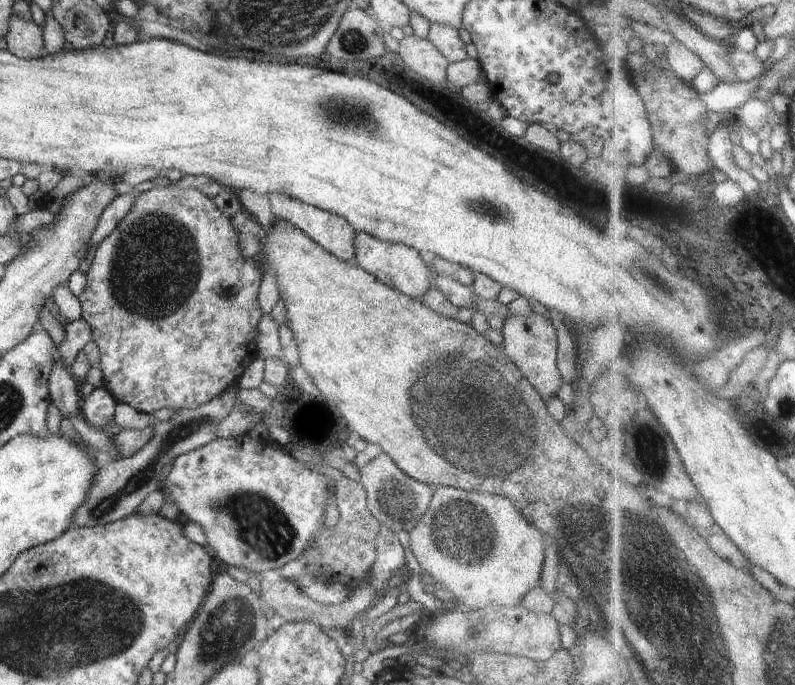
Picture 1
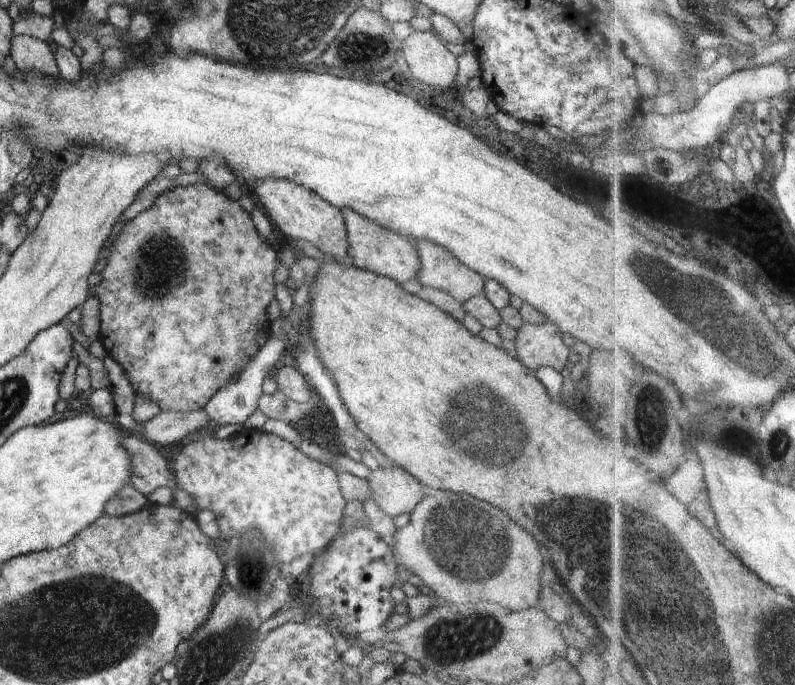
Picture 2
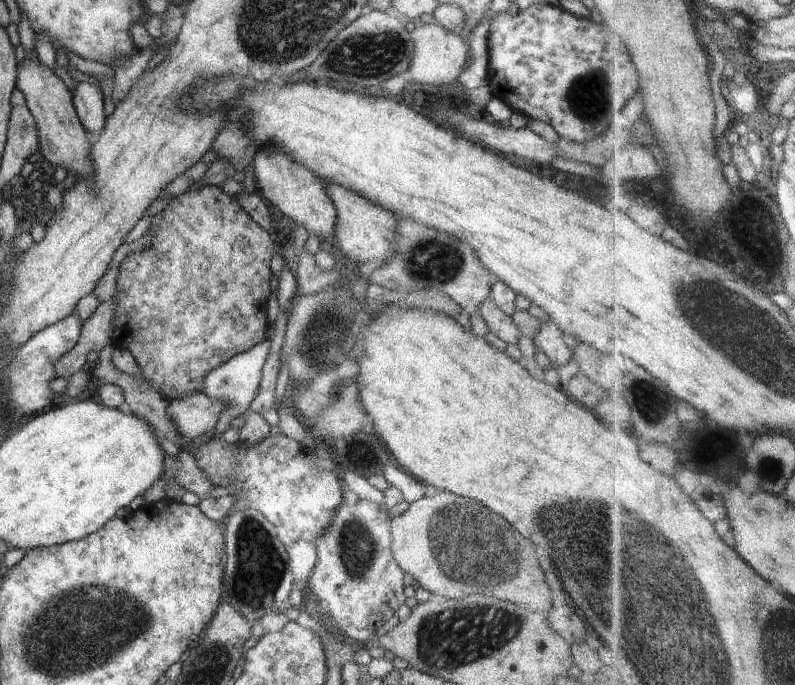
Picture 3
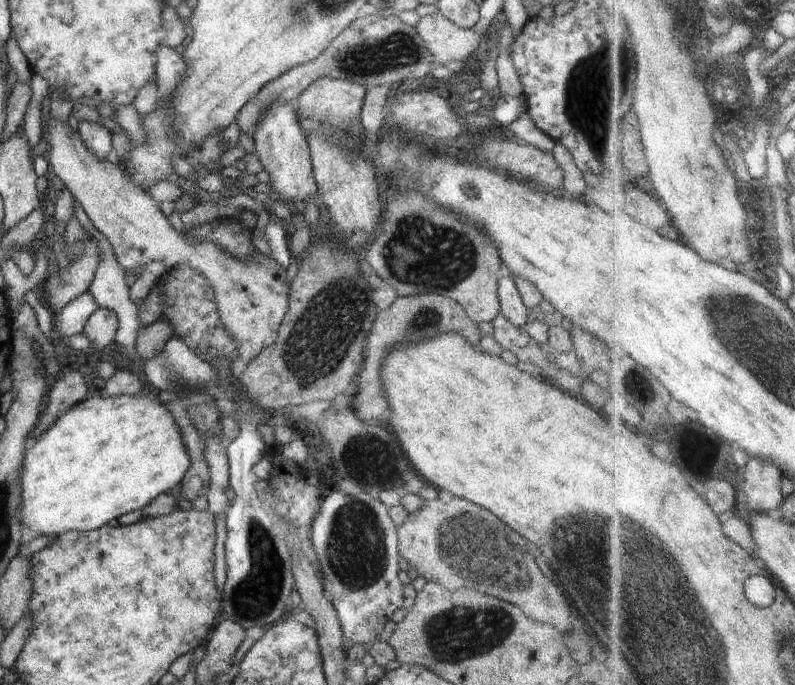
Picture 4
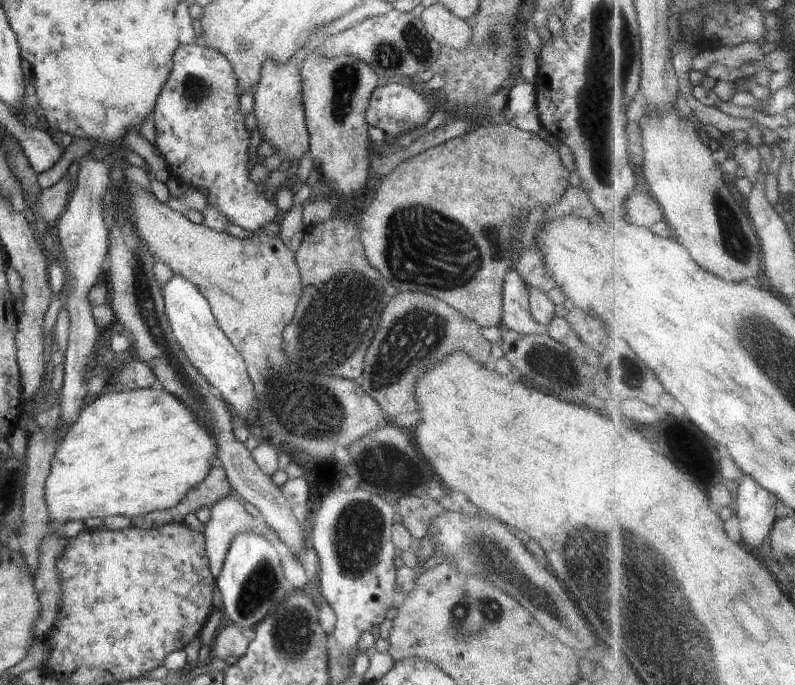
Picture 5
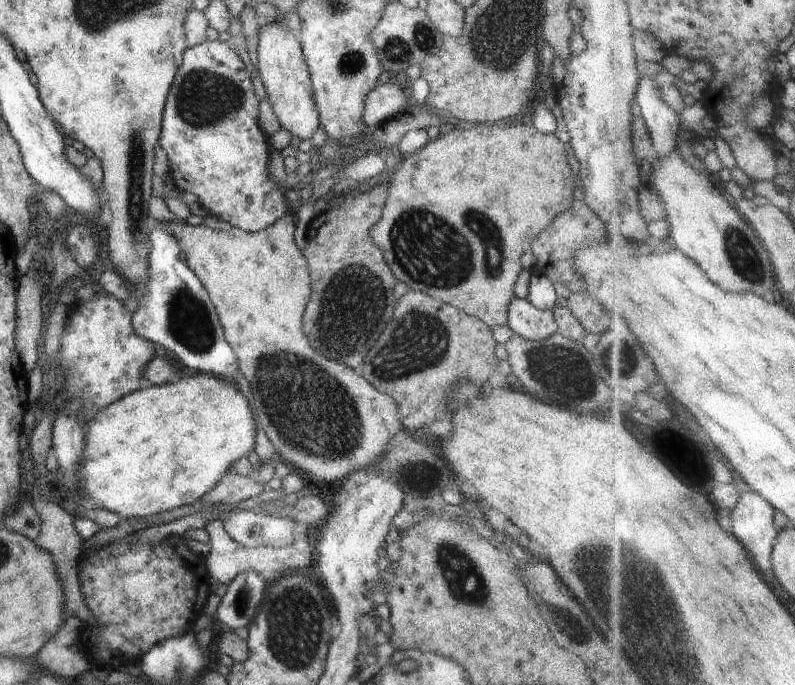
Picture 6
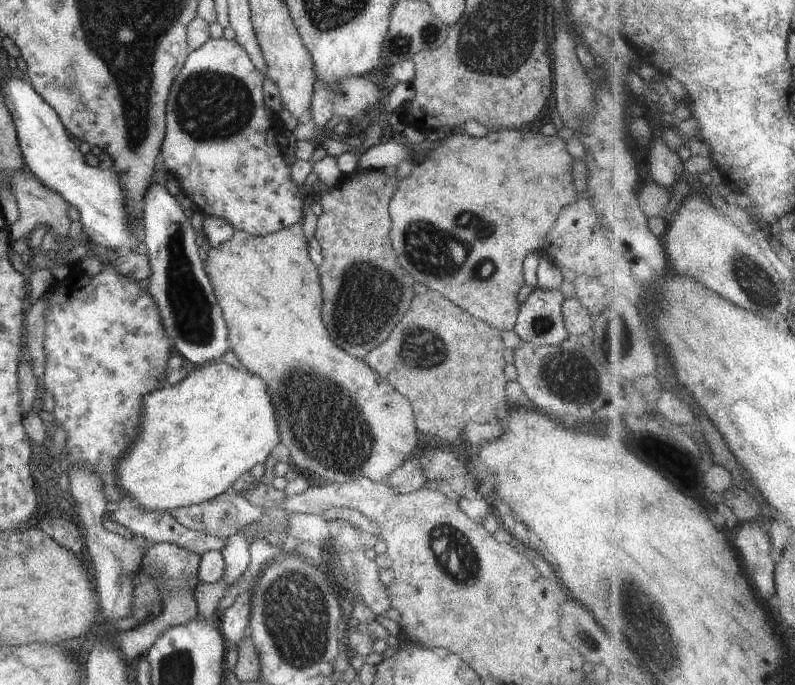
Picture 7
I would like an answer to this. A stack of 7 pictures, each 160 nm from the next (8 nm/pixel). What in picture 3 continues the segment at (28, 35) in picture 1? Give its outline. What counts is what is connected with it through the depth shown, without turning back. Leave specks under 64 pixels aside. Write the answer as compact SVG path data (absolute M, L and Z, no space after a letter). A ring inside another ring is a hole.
M35 54L29 59L24 59L17 65L17 87L24 93L25 103L34 117L37 126L37 137L39 140L39 150L48 161L55 166L64 164L66 170L72 170L74 177L78 175L91 175L91 163L89 162L89 152L91 149L90 140L92 139L85 128L82 126L76 114L71 91L64 85L64 82L52 69L39 61Z

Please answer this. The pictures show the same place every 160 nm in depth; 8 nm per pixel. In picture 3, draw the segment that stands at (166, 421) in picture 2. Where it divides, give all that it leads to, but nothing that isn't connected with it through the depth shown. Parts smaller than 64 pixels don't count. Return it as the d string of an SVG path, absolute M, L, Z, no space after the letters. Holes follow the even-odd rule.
M198 393L185 399L170 401L165 411L175 424L179 438L191 443L206 432L214 432L224 409L219 400L214 401L204 393Z

